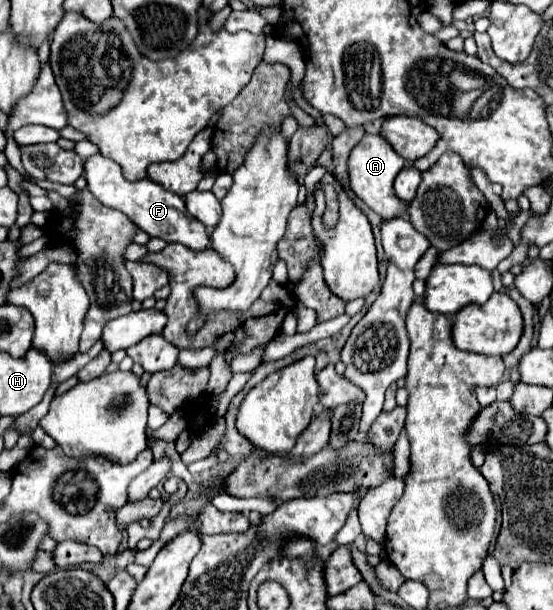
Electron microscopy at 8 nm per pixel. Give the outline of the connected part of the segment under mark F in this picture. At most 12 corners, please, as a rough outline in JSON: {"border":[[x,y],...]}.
{"border":[[103,155],[85,161],[89,191],[147,235],[207,249],[207,227],[181,195],[127,181]]}

